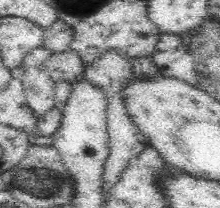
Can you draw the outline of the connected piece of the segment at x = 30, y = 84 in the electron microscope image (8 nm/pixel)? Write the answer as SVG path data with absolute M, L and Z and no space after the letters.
M44 47L25 53L20 70L17 72L24 87L27 107L38 119L56 107L55 81L43 70L43 63L51 54L53 51Z

